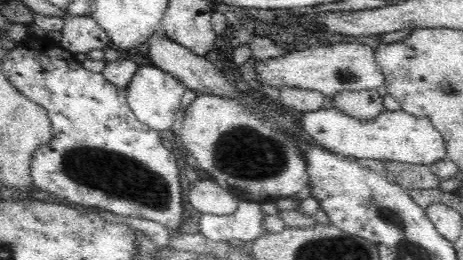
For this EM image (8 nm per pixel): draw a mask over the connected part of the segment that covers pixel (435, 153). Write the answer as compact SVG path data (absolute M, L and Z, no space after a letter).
M322 108L302 114L302 134L312 137L328 151L346 158L396 161L400 163L431 166L446 159L446 145L440 132L434 129L429 119L415 118L403 112L384 110L374 120L357 120L344 112Z

